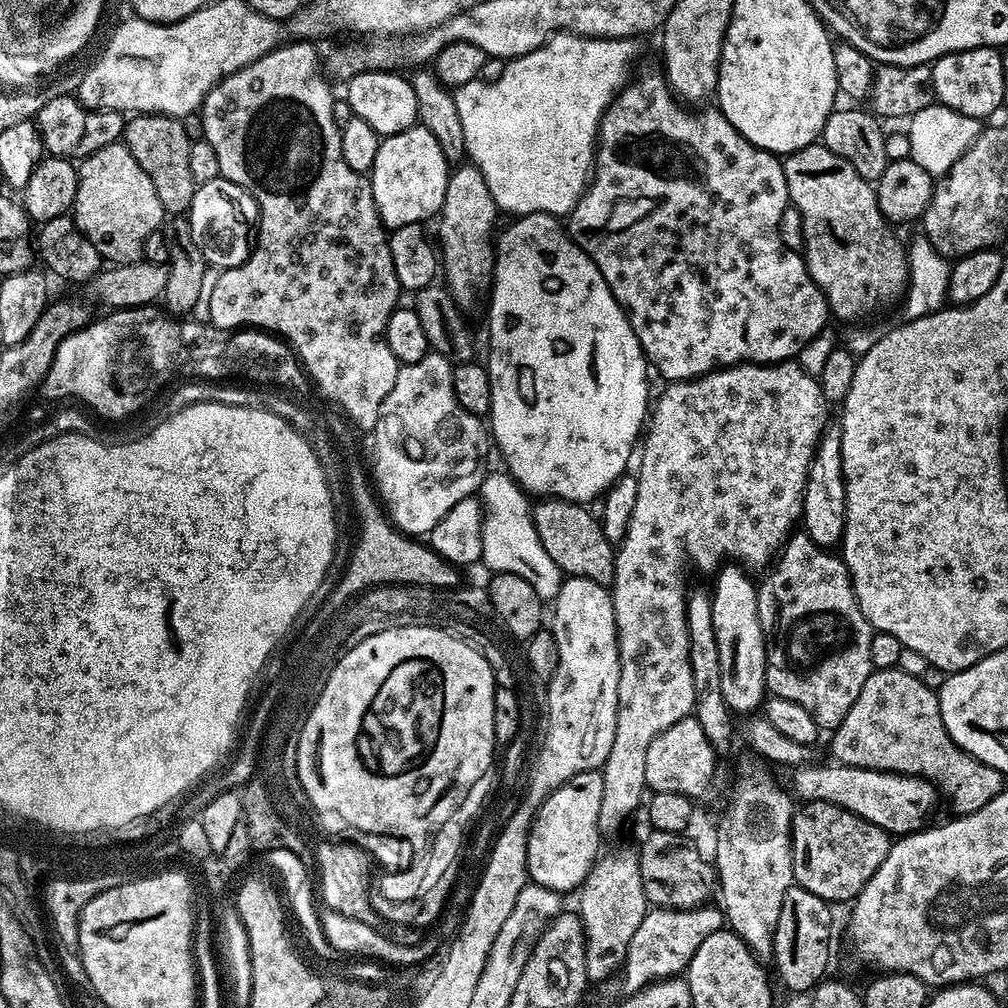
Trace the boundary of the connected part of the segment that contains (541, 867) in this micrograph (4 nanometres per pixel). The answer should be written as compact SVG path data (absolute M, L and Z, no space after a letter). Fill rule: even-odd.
M599 771L578 774L547 796L536 812L532 830L528 833L526 862L531 883L561 894L583 885L602 852L598 814L603 797L604 777Z

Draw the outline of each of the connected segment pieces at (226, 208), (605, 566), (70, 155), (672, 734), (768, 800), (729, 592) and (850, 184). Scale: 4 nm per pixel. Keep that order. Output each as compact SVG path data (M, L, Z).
M226 179L211 180L197 187L186 219L194 242L213 269L237 268L245 264L254 247L254 229L258 224L260 208L255 197L241 184Z
M540 498L535 501L532 517L538 538L542 538L542 547L546 549L546 554L550 554L550 558L554 558L565 577L585 576L608 586L616 569L616 548L606 538L599 519L588 511L585 505L569 500Z
M67 94L58 95L46 102L34 121L40 129L44 151L48 156L79 162L102 150L102 146L117 143L123 137L126 116L125 113L105 108L85 108L75 95Z
M695 715L674 722L646 750L646 782L652 792L677 792L683 796L699 798L716 776L718 753L706 738Z
M752 768L736 780L732 788L732 797L728 800L728 809L720 816L720 825L716 828L716 856L714 867L718 881L719 907L724 913L727 927L746 942L748 948L759 956L761 961L772 960L774 930L778 930L778 914L782 914L782 902L792 887L792 814L793 797L767 772L769 769Z
M725 563L715 573L716 585L710 588L714 634L718 638L718 666L722 666L722 698L726 698L729 708L736 714L740 714L740 712L744 712L743 714L755 713L765 703L768 687L766 682L768 646L764 643L764 631L760 625L760 615L758 614L757 585L754 580L752 584L752 580L747 574L749 575L739 563Z
M817 142L806 146L797 152L789 152L783 157L784 173L786 174L786 186L788 187L788 199L791 207L800 211L802 218L802 230L804 231L804 251L802 253L805 264L808 265L808 273L813 282L822 290L822 294L828 303L829 313L840 320L856 320L859 316L868 316L875 308L880 308L883 304L888 304L891 300L899 301L903 297L908 287L908 258L905 245L900 245L900 240L895 236L893 225L885 220L880 212L880 207L876 201L876 189L869 181L862 179L856 173L854 166L846 162L846 158L838 158L829 148L824 147L823 143Z

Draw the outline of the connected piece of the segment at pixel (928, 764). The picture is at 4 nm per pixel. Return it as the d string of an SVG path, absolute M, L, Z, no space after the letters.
M878 668L866 678L854 706L831 733L831 759L846 766L921 776L952 803L957 817L982 810L986 802L1005 791L1006 777L956 745L942 722L939 695L927 688L919 675L911 676L902 669Z

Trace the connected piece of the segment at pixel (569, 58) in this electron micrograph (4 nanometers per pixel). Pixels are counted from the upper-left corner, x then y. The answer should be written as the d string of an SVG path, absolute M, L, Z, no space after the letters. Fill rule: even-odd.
M557 32L530 54L507 61L496 79L485 82L479 78L455 89L458 118L462 118L462 134L466 134L467 159L481 172L501 213L512 212L517 217L545 212L564 218L572 211L594 171L600 119L633 75L632 63L640 52L636 44L635 39L607 40Z

